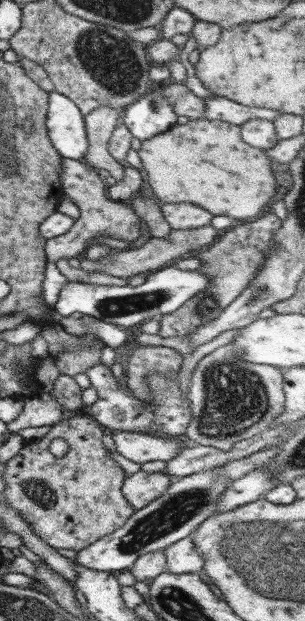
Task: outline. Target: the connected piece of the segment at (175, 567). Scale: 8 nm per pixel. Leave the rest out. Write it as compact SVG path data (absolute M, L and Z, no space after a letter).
M191 535L180 538L165 549L166 573L173 575L197 573L202 569L203 558L195 551Z

